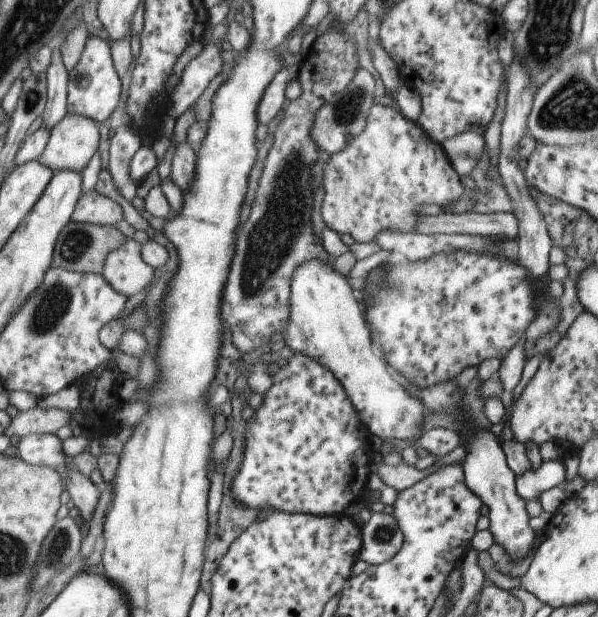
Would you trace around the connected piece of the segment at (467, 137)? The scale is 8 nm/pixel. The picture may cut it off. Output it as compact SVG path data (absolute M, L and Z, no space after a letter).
M473 130L458 133L440 143L459 177L474 171L485 147L483 134Z

